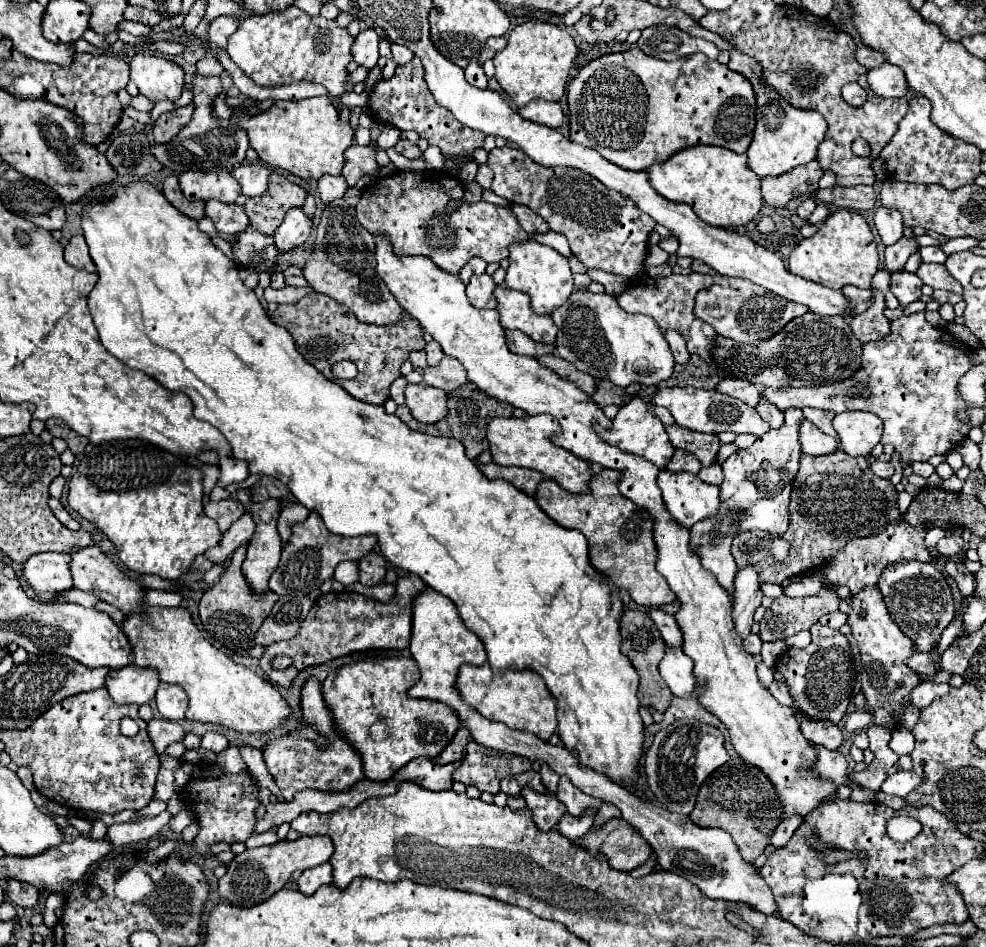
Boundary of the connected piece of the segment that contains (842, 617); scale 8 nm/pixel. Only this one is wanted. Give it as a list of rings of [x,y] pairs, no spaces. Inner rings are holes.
[[[834,612],[834,614],[822,616],[822,618],[820,618],[820,624],[830,626],[830,628],[834,628],[834,630],[840,630],[840,628],[846,624],[846,614],[842,614],[842,612]]]

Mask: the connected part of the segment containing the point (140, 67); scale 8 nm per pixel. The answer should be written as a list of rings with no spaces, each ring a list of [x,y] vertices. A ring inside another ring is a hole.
[[[136,54],[130,60],[130,80],[152,102],[176,100],[184,88],[184,70],[166,58]]]

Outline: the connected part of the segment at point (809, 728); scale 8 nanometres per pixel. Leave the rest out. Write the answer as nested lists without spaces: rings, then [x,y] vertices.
[[[796,714],[800,722],[800,732],[804,738],[812,744],[820,744],[828,750],[838,750],[842,744],[842,730],[838,726],[832,726],[828,722],[816,722],[816,720],[806,720],[804,716]]]

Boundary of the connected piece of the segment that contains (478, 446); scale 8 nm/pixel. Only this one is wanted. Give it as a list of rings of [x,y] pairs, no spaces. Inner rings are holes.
[[[466,382],[458,390],[448,394],[448,414],[440,422],[436,422],[436,424],[420,424],[418,420],[412,420],[408,426],[412,430],[418,430],[418,432],[424,432],[424,434],[430,434],[430,436],[456,438],[456,440],[460,440],[464,444],[468,458],[476,460],[488,448],[488,440],[484,436],[488,420],[492,420],[494,416],[508,418],[508,416],[512,416],[512,410],[514,408],[510,404],[504,404],[500,400],[492,400],[492,398],[484,396],[484,392],[480,392],[472,382]],[[440,424],[442,424],[442,434],[440,434]]]

